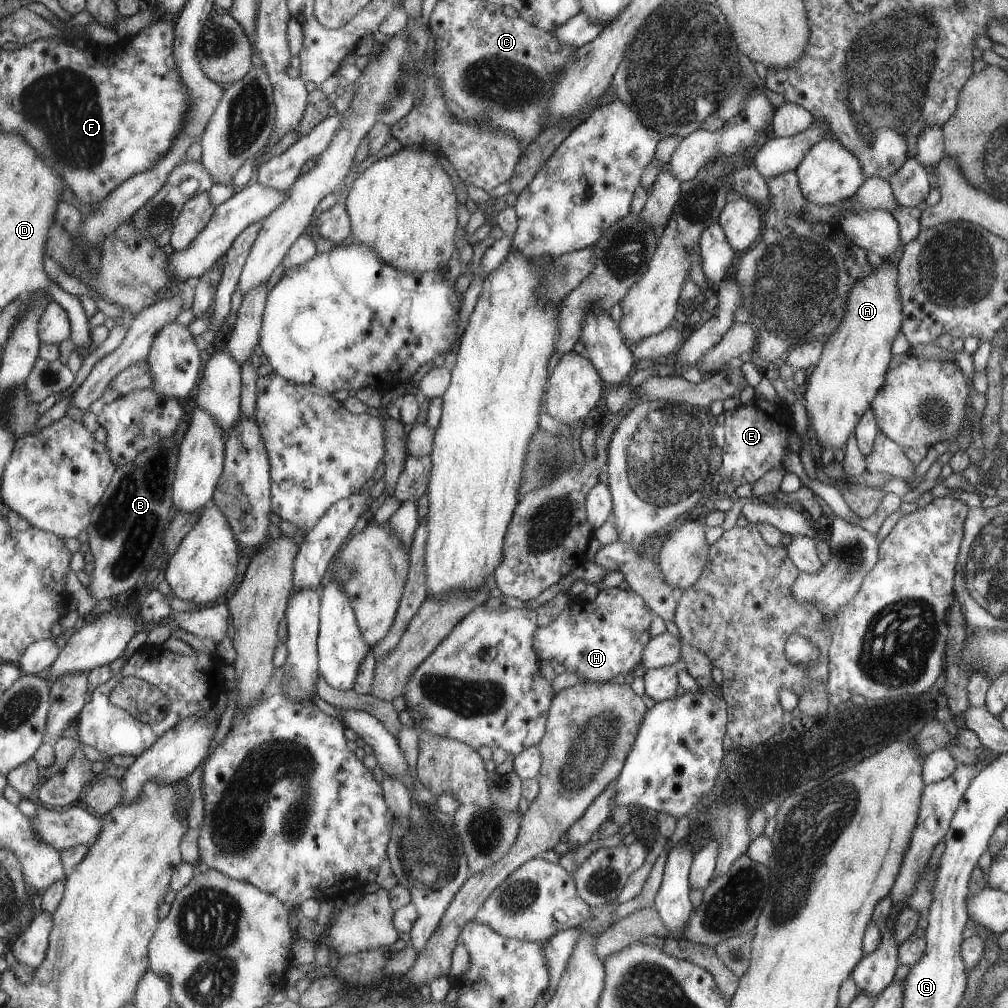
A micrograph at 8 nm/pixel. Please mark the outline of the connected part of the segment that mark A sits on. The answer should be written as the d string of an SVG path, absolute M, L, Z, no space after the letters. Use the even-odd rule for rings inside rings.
M895 258L883 261L879 267L873 268L868 277L855 282L847 295L846 310L839 321L837 329L831 336L823 340L822 352L817 364L808 371L805 384L804 399L801 403L806 410L806 416L813 424L815 439L828 444L835 450L844 446L849 433L855 428L859 417L870 406L875 394L882 388L893 355L889 351L891 342L902 324L902 302L896 289L898 264Z

